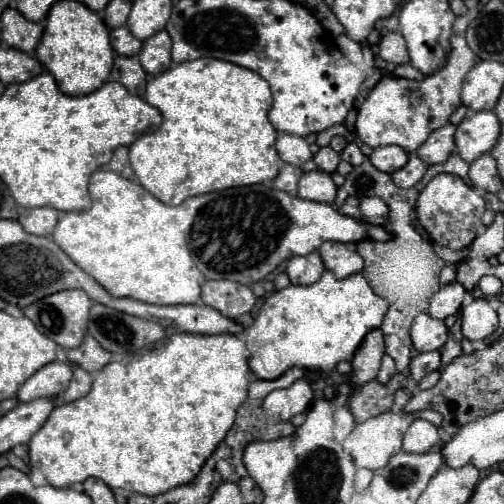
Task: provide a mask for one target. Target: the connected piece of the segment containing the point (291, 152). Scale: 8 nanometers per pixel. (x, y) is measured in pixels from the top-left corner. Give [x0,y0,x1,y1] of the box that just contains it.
[276,133,312,167]

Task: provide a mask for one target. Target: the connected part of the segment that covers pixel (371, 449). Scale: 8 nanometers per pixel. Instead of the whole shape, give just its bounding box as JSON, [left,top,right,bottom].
[342,409,442,469]

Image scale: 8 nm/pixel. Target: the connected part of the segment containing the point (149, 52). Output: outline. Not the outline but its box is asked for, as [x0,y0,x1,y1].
[140,31,172,75]

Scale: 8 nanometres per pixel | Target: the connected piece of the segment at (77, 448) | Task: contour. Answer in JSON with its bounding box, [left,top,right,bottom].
[30,333,252,495]

